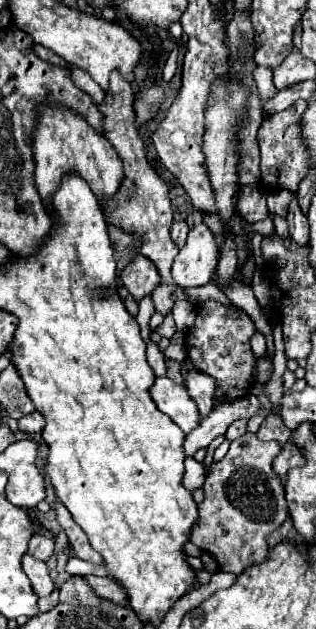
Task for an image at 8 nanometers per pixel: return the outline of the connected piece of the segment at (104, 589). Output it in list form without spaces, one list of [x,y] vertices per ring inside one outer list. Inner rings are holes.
[[[88,575],[88,577],[84,577],[84,579],[88,581],[88,585],[92,585],[92,589],[94,589],[100,597],[108,597],[108,599],[112,599],[114,603],[128,607],[126,591],[122,589],[122,585],[116,585],[118,581],[112,581],[110,577],[94,577],[94,575]]]

